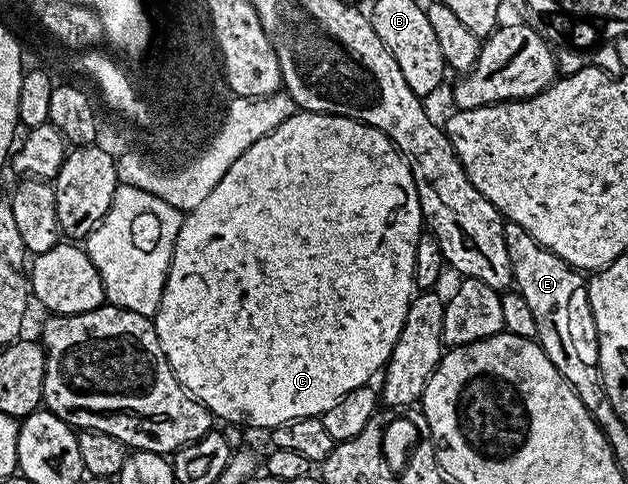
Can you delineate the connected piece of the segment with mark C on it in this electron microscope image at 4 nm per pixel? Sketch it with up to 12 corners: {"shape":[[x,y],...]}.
{"shape":[[294,113],[184,214],[152,322],[214,418],[370,384],[409,165]]}

